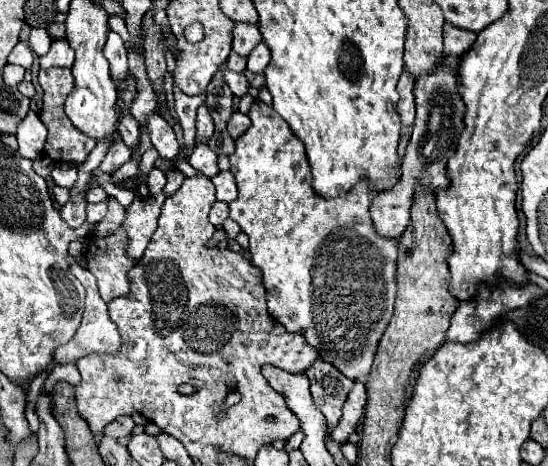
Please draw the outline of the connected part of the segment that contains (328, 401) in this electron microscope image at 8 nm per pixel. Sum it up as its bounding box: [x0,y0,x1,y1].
[306,359,354,429]

